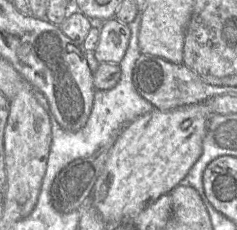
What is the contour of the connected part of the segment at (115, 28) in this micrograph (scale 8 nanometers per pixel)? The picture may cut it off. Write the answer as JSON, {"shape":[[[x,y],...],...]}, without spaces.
{"shape":[[[115,17],[104,22],[100,29],[99,42],[94,50],[99,63],[119,64],[127,50],[131,31],[128,24],[124,24]]]}

